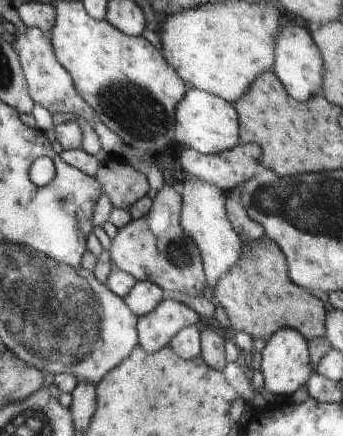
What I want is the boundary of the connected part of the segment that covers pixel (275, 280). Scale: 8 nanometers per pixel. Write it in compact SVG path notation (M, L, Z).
M267 237L243 243L238 261L219 278L213 289L214 302L223 306L235 333L244 331L253 339L265 341L278 329L289 327L296 329L307 341L326 335L323 297L291 283L285 255L273 241L267 241Z

